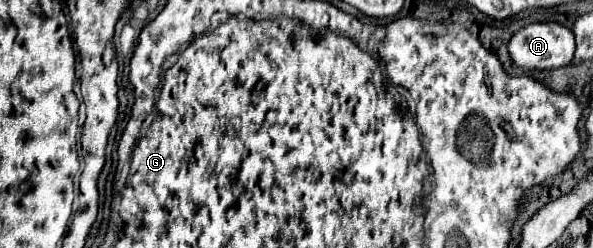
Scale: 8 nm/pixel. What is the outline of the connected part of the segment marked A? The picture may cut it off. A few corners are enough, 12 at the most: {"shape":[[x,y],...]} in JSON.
{"shape":[[534,22],[508,46],[516,66],[560,68],[576,40],[560,22]]}

